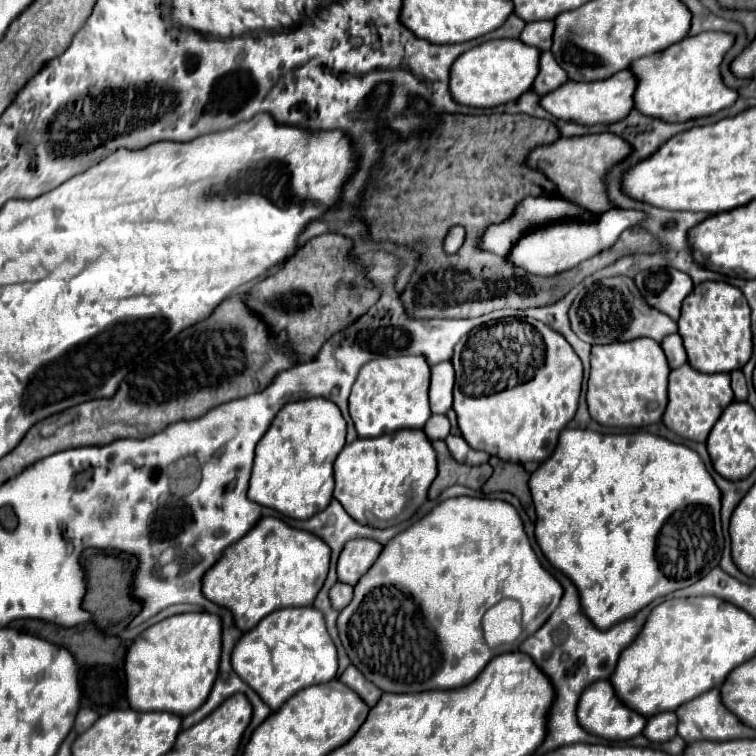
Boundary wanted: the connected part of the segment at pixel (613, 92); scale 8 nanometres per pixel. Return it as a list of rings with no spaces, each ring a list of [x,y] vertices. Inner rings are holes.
[[[625,69],[613,75],[611,79],[593,81],[593,83],[577,83],[567,81],[559,89],[555,89],[551,95],[541,97],[541,105],[551,111],[553,117],[563,121],[575,121],[581,125],[595,125],[595,123],[617,123],[623,121],[631,109],[635,107],[635,91],[637,91],[637,77]]]

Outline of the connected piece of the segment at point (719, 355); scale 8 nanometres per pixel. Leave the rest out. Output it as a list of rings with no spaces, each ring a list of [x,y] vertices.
[[[705,281],[693,287],[681,307],[677,321],[687,361],[701,373],[729,373],[741,369],[753,351],[753,335],[749,321],[749,307],[743,293],[725,281]]]

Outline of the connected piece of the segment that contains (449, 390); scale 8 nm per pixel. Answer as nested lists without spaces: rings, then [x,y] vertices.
[[[449,361],[439,363],[431,369],[431,385],[429,385],[429,403],[433,413],[447,413],[453,403],[453,383],[455,371]]]

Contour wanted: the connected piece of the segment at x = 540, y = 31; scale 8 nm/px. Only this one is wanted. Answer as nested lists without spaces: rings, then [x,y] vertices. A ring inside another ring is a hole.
[[[551,19],[533,21],[533,23],[525,25],[519,39],[527,45],[533,45],[541,51],[547,51],[547,49],[551,49],[551,43],[553,43],[553,31],[555,31],[555,21],[551,21]]]

